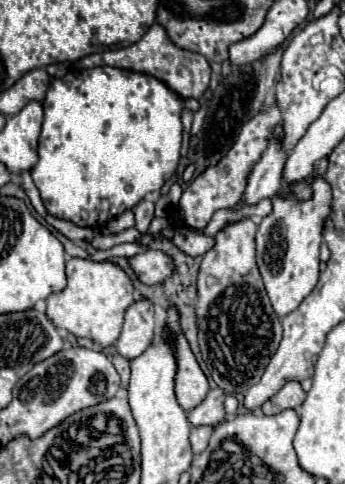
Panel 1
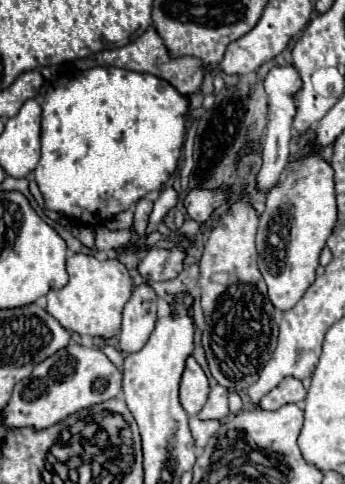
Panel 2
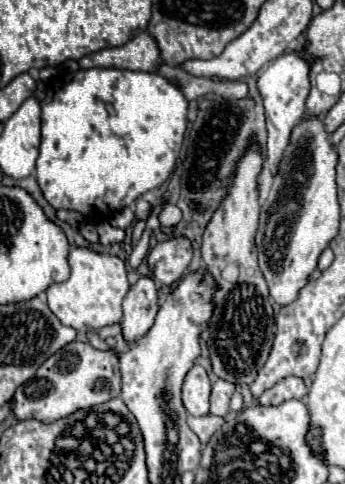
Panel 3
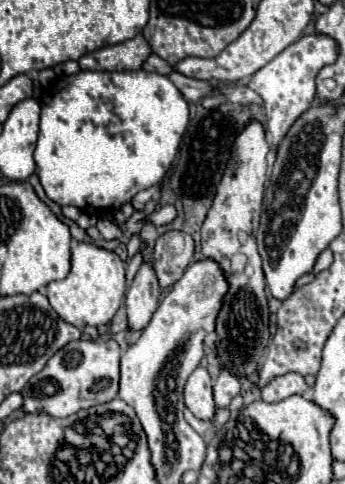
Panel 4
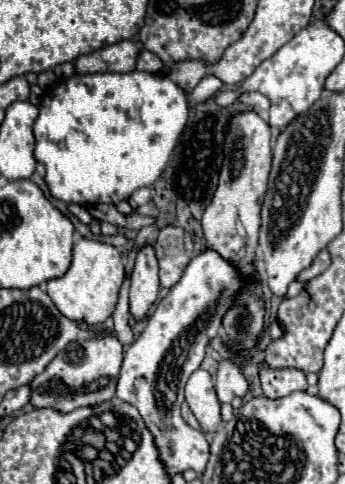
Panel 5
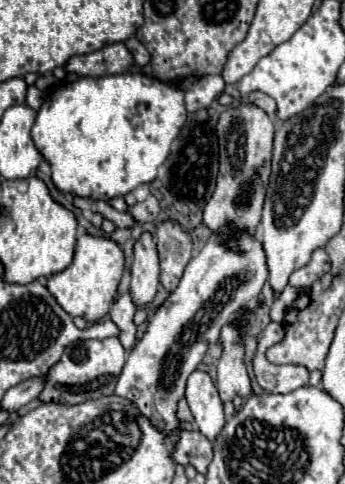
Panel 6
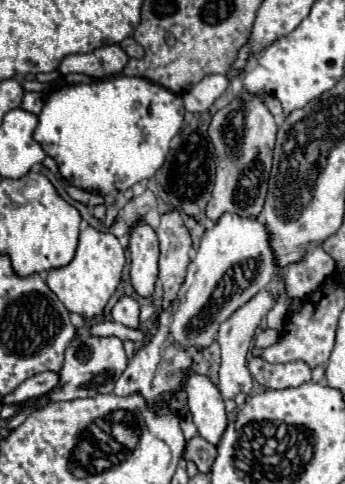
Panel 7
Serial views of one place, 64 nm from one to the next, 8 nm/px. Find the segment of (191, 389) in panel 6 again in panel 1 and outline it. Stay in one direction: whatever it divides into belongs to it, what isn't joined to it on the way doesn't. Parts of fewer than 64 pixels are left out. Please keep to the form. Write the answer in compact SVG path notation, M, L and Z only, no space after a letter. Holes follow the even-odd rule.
M180 334L180 340L176 340L176 352L180 352L180 372L176 374L176 398L178 398L178 404L186 412L190 412L206 398L210 388L204 372L200 370L182 334Z

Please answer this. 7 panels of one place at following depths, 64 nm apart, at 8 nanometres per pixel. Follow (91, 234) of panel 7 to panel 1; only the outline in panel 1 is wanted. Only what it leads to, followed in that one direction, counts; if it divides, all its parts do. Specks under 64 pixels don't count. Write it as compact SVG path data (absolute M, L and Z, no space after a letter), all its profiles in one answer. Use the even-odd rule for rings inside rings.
M70 258L66 262L68 286L62 292L54 292L48 296L48 318L78 338L90 338L100 346L112 346L122 328L124 312L128 304L134 302L134 288L128 274L108 260L94 262L90 258Z

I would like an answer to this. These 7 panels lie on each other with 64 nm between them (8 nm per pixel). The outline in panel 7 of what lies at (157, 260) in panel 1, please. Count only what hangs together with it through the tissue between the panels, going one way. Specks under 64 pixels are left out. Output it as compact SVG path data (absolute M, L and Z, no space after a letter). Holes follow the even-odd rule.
M178 210L162 214L156 232L160 238L160 280L164 284L162 306L170 306L176 300L176 290L182 284L190 264L188 254L192 248L192 240ZM170 282L174 282L174 294L170 292Z

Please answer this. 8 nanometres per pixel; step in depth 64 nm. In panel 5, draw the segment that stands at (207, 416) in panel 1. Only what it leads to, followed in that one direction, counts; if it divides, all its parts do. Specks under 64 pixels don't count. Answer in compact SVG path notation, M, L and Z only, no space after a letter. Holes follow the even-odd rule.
M222 360L218 366L216 394L220 402L232 402L234 396L244 398L248 394L248 380L244 378L240 366L232 360Z

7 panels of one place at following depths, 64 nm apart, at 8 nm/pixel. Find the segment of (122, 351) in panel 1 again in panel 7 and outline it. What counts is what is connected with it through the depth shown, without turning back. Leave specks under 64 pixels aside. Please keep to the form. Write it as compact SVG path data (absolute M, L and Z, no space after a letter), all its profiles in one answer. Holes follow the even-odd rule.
M138 220L130 228L130 282L140 296L150 296L154 292L154 282L158 278L158 236L152 226Z

